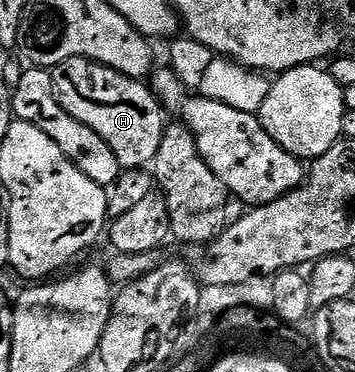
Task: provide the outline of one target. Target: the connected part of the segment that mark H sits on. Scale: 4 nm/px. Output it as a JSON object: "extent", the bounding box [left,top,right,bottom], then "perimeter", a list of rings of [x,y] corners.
{"extent":[51,59,167,171],"perimeter":[[[68,59],[52,68],[51,74],[59,105],[75,121],[87,125],[87,129],[95,129],[107,141],[122,169],[136,171],[152,164],[155,153],[159,153],[167,120],[157,96],[144,82],[129,79],[90,59]]]}

